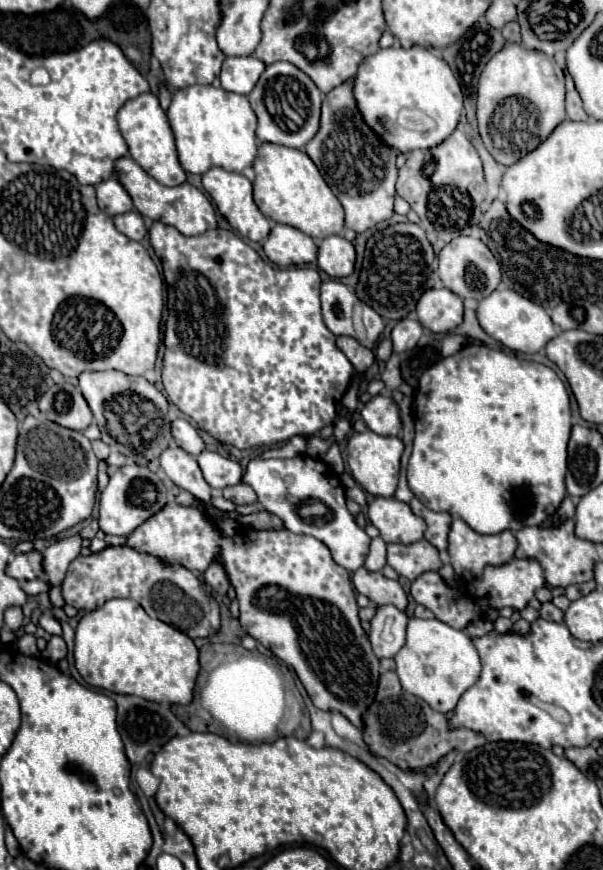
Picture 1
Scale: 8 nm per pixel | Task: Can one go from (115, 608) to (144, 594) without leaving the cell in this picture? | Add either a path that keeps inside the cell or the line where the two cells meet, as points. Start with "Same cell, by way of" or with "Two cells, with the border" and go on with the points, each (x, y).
Two cells, with the border (87, 612), (98, 609), (98, 607), (101, 607), (110, 599), (128, 598), (139, 603), (150, 617), (160, 619), (160, 621), (170, 625)

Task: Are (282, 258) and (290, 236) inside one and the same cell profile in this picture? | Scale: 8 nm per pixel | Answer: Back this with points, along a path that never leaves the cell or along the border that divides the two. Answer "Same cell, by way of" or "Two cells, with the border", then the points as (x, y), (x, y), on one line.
Same cell, by way of (288, 251)

